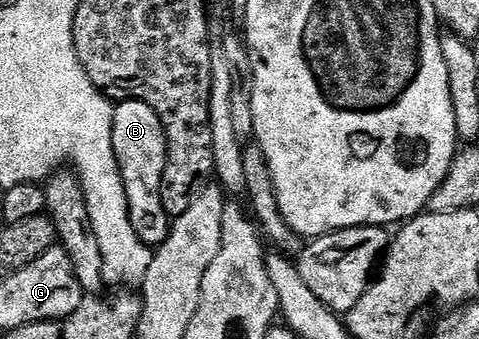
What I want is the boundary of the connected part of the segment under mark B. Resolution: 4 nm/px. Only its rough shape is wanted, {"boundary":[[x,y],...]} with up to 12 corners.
{"boundary":[[141,101],[113,113],[113,153],[129,221],[170,231],[161,201],[167,142]]}

